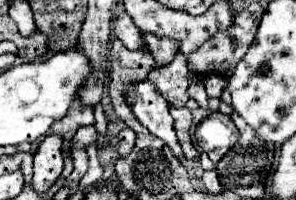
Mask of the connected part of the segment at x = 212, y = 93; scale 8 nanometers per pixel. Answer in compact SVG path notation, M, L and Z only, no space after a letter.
M206 75L204 77L204 85L206 85L208 97L220 97L220 93L226 87L226 81L222 77L218 77L218 75Z

